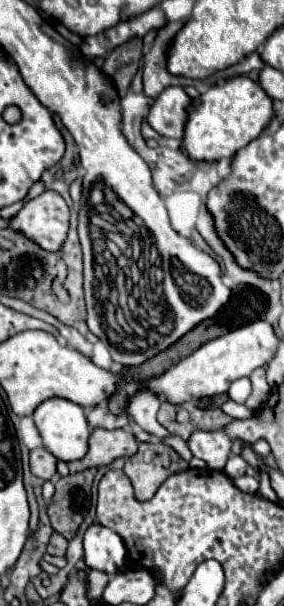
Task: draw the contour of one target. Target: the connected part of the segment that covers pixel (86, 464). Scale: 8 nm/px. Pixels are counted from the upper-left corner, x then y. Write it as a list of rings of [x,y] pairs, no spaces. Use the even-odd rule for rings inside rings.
[[[95,429],[89,437],[89,451],[81,461],[71,461],[69,471],[79,473],[91,467],[105,467],[117,457],[131,457],[139,449],[139,441],[127,429]]]

